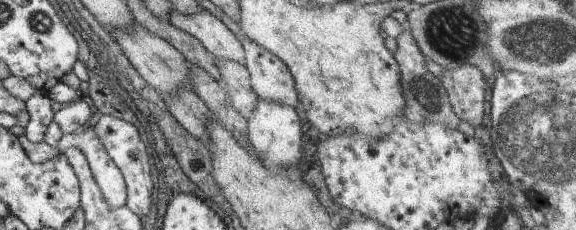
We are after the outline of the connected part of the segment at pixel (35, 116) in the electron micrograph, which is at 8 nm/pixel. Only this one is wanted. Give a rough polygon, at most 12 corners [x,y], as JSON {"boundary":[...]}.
{"boundary":[[37,91],[25,104],[31,120],[26,137],[44,142],[54,116],[52,101]]}

